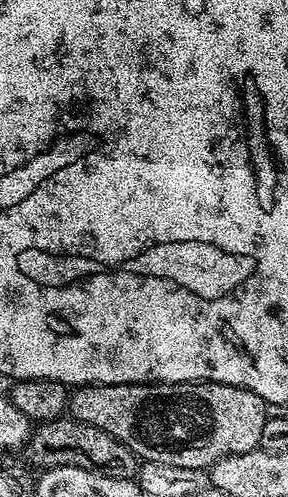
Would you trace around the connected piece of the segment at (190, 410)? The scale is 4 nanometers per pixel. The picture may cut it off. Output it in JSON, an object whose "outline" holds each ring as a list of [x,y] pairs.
{"outline":[[[217,381],[180,385],[82,385],[71,390],[67,412],[73,421],[90,423],[114,435],[141,462],[207,470],[226,455],[260,448],[268,407],[254,391]]]}

